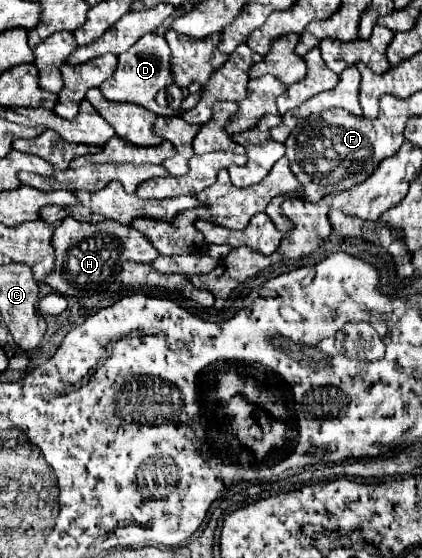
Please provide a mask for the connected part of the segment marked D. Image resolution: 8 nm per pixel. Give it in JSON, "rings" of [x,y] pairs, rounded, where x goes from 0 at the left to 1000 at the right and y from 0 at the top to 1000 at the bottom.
{"rings":[[[351,59],[341,66],[332,66],[332,73],[322,73],[313,81],[313,88],[294,91],[280,102],[280,124],[275,131],[246,145],[237,152],[237,163],[246,167],[251,177],[261,181],[284,181],[284,185],[322,185],[322,188],[341,188],[341,195],[365,199],[370,206],[389,206],[389,210],[412,210],[412,206],[431,206],[431,195],[408,195],[408,192],[379,192],[370,185],[370,170],[374,163],[393,159],[398,152],[408,152],[408,116],[403,116],[403,84],[393,77],[393,70],[384,63],[370,59]]]}

